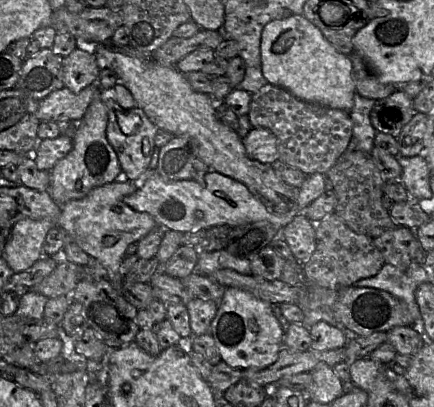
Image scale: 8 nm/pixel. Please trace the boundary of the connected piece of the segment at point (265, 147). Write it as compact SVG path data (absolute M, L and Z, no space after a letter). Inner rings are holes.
M253 127L242 141L247 153L257 161L273 164L280 158L277 138L267 128Z

